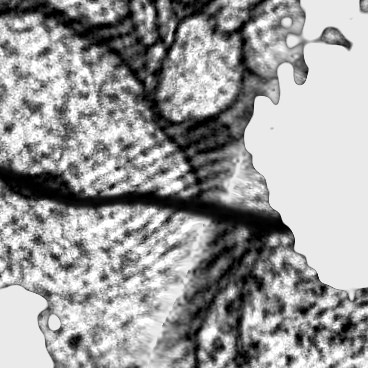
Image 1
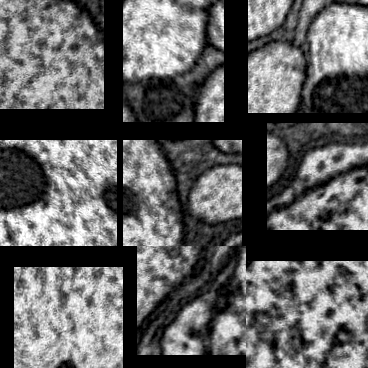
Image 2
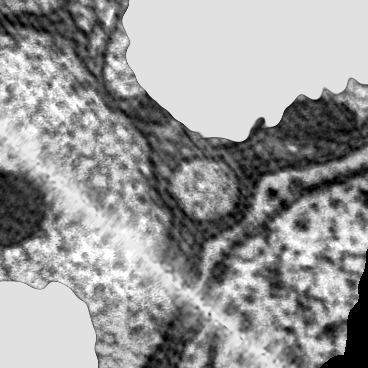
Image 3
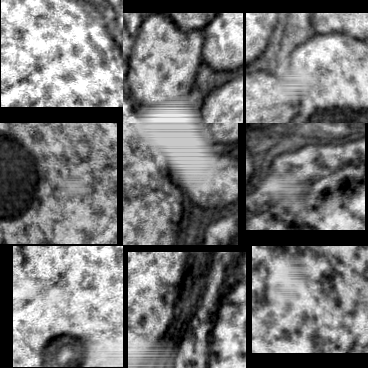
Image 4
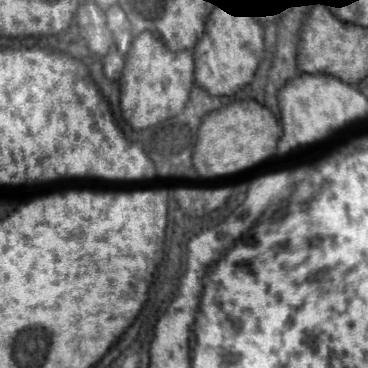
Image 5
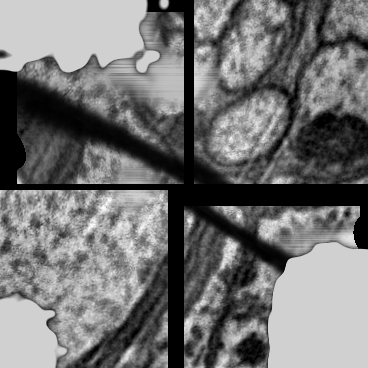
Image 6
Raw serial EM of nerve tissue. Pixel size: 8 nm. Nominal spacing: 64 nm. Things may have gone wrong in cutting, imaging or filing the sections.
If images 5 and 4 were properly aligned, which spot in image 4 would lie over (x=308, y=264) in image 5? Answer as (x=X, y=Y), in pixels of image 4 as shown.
(x=330, y=252)

